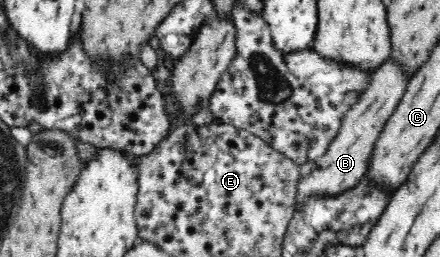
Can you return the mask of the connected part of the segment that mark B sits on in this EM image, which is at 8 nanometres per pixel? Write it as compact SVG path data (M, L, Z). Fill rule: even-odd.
M392 54L373 73L371 87L365 91L361 101L345 115L339 135L333 139L333 143L329 145L325 155L317 158L314 162L299 166L296 203L303 203L313 193L315 195L319 195L319 193L321 195L323 193L339 195L341 191L355 187L357 182L365 177L377 139L381 135L384 125L399 106L407 91L409 79L413 75L406 70L406 67L402 67L399 62L395 61Z

